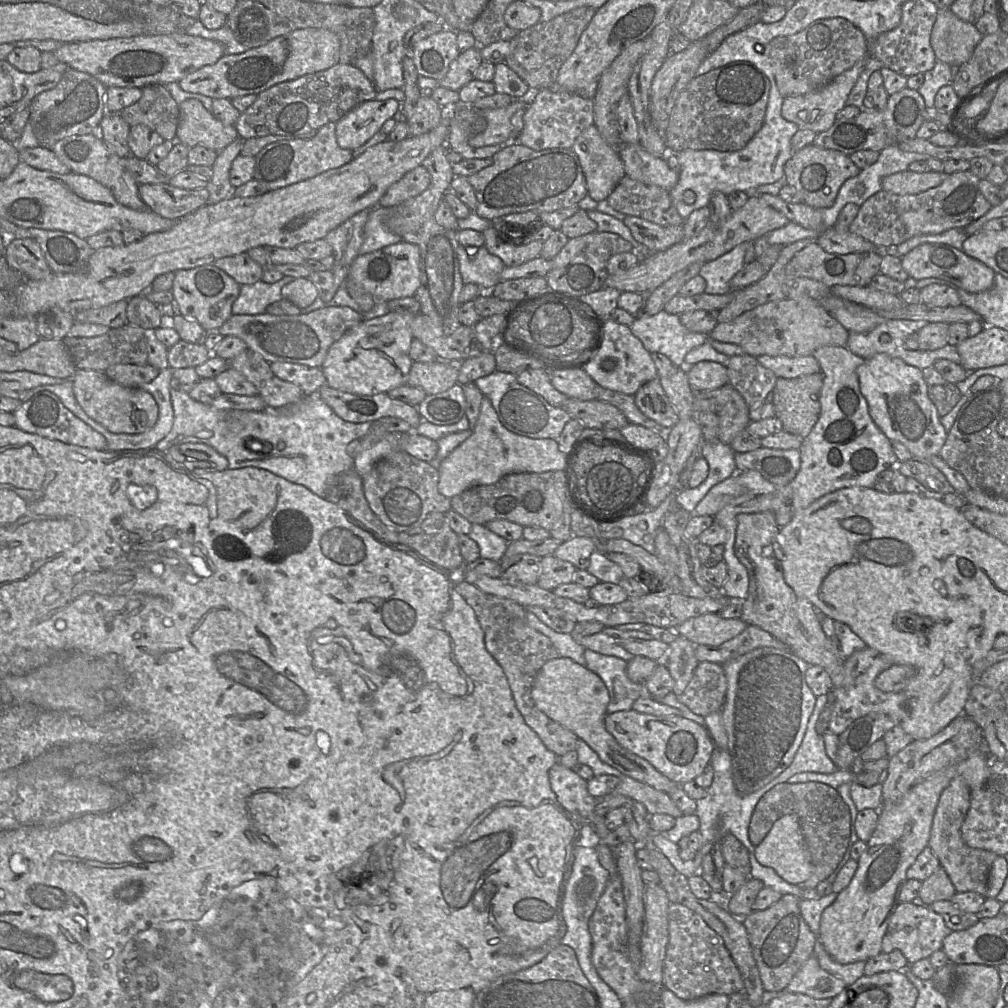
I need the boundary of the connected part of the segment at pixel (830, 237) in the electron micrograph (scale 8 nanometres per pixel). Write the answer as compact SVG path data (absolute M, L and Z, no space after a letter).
M833 228L822 232L816 239L816 243L827 253L839 255L875 251L881 256L884 256L887 249L885 247L876 247L850 231L838 233Z

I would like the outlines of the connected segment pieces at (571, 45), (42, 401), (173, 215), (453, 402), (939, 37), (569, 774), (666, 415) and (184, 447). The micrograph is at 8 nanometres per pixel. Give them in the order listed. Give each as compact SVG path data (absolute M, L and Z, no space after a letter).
M583 6L559 15L548 22L539 22L520 31L510 40L511 51L504 63L526 82L533 92L542 88L555 87L560 67L574 51L581 34L595 13L595 9Z
M44 387L29 389L19 398L22 402L13 414L15 426L25 432L37 434L52 440L58 440L65 444L71 444L90 448L93 450L106 451L106 438L77 418L52 392Z
M169 183L141 184L138 192L149 210L176 221L207 204L209 198L206 188L185 190Z
M456 383L448 390L427 395L417 406L422 420L436 425L452 425L465 414L463 386Z
M950 8L939 9L931 32L931 46L938 61L960 67L971 58L982 38L973 23L958 18Z
M557 762L549 770L549 781L558 803L582 826L587 825L593 828L600 839L610 833L605 825L604 817L595 813L598 801L588 792L585 779Z
M659 377L643 384L633 397L639 410L664 428L669 430L679 421L675 408L661 386Z
M183 443L171 447L169 461L179 461L194 474L220 472L228 469L228 460L214 448L200 443Z

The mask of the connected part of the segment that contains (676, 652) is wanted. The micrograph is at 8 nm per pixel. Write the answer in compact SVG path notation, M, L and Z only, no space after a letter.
M677 636L669 644L667 657L659 663L664 663L674 680L673 693L678 696L683 693L693 676L699 661L695 656L695 647L688 639Z

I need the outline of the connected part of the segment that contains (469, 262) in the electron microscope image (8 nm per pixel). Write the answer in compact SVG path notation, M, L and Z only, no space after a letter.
M483 245L469 258L464 246L457 248L459 270L465 284L476 284L484 293L490 292L500 282L500 274L504 264L500 258L488 252Z

